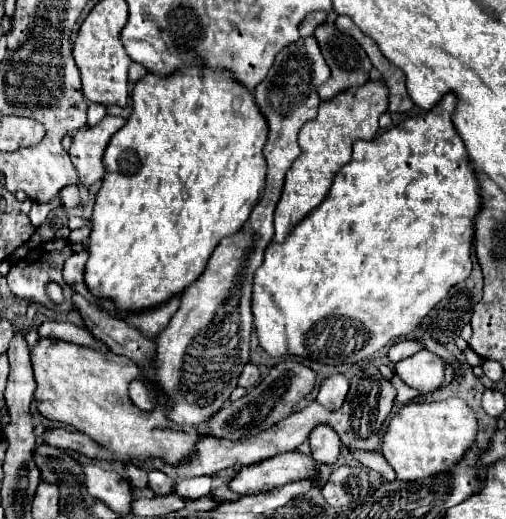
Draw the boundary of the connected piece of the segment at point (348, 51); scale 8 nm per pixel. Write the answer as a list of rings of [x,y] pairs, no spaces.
[[[321,23],[321,25],[317,25],[317,29],[315,29],[313,35],[315,35],[315,39],[317,39],[319,47],[321,47],[321,53],[323,53],[325,61],[327,61],[329,69],[331,69],[331,77],[323,85],[319,85],[319,91],[317,91],[323,101],[335,97],[337,93],[341,93],[341,91],[345,91],[349,87],[363,85],[369,79],[371,61],[369,61],[367,53],[359,47],[359,43],[353,37],[349,37],[343,31],[339,31],[335,27],[335,23]]]

